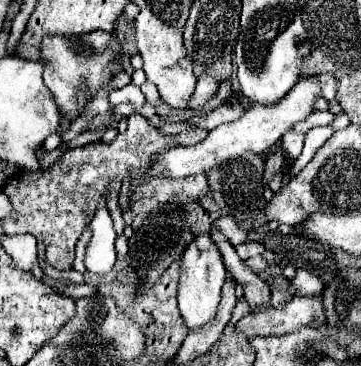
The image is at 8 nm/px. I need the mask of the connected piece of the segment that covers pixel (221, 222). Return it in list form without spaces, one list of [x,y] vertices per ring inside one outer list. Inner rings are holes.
[[[224,215],[224,217],[218,217],[214,223],[216,223],[216,229],[226,237],[228,243],[232,243],[234,247],[240,245],[240,243],[244,243],[244,239],[246,239],[246,231],[240,229],[240,227],[234,223],[232,217]]]

